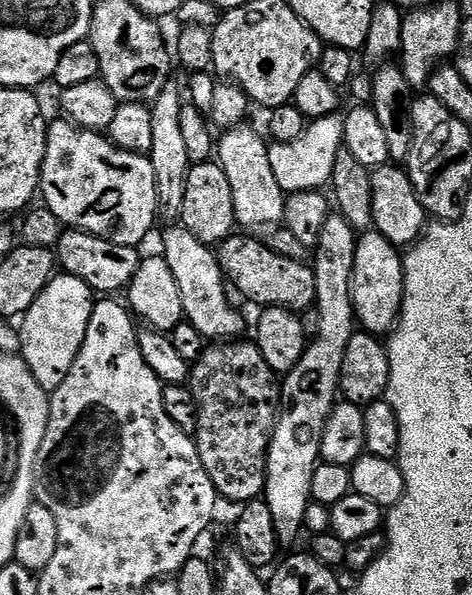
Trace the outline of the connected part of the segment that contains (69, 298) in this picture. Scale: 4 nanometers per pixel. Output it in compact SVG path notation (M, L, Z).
M65 272L55 273L50 283L36 296L32 308L20 319L22 348L20 358L30 369L33 385L53 392L64 384L64 376L72 372L72 364L84 344L84 332L88 332L88 320L92 320L95 291L84 280Z

